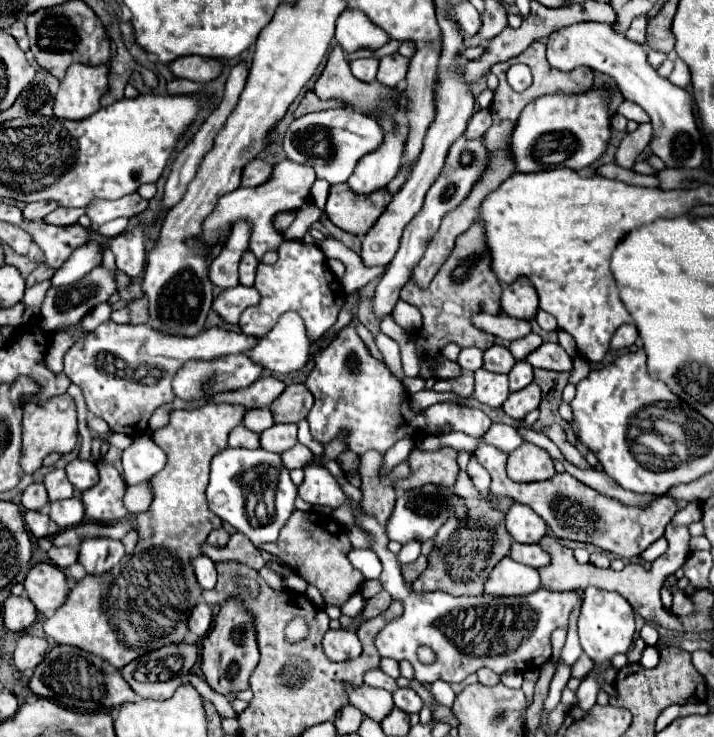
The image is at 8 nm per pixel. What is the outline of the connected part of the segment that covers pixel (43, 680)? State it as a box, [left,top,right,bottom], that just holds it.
[29,646,137,712]

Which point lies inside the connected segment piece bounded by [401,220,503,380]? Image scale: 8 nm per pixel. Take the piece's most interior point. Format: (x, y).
(465, 285)

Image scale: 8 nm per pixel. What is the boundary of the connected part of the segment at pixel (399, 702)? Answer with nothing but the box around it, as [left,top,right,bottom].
[395,688,423,714]

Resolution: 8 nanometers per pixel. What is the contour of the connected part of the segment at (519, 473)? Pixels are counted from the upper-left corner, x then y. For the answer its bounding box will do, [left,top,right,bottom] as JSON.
[507,442,555,482]

